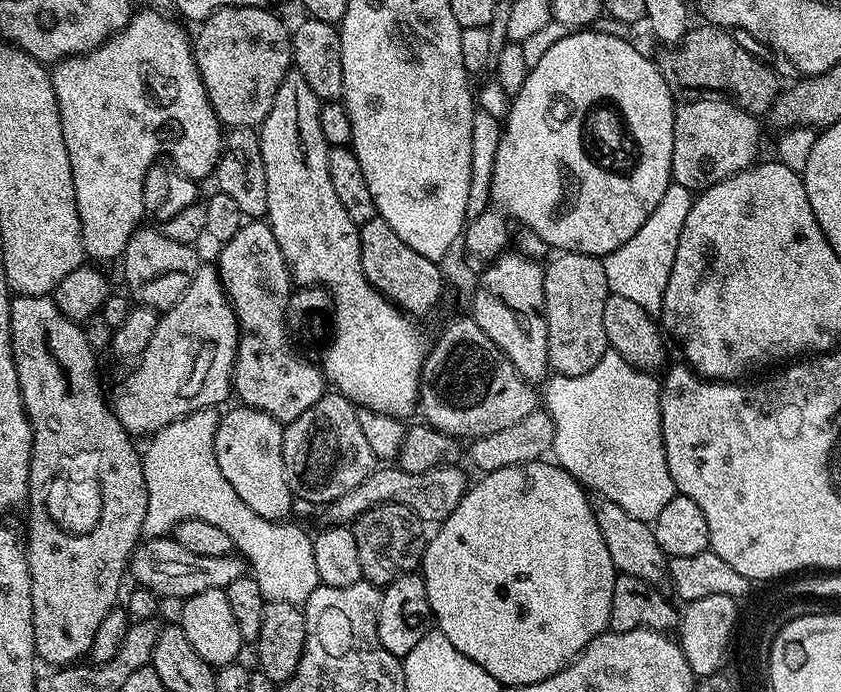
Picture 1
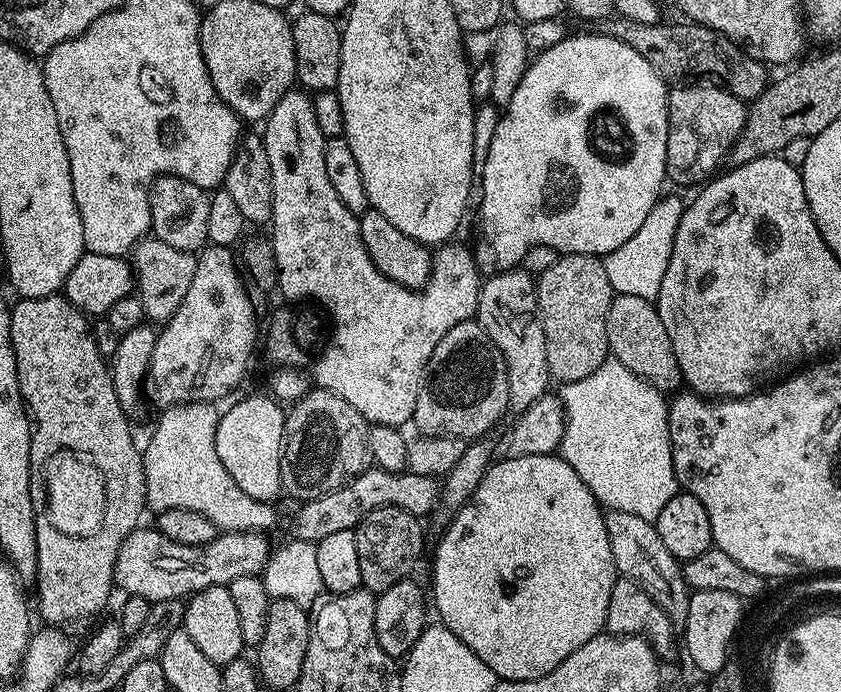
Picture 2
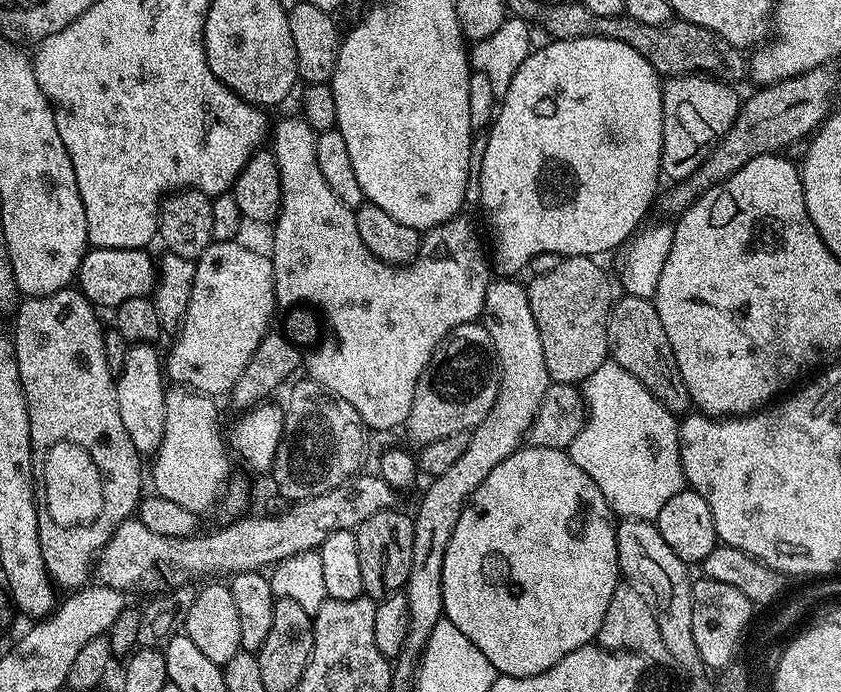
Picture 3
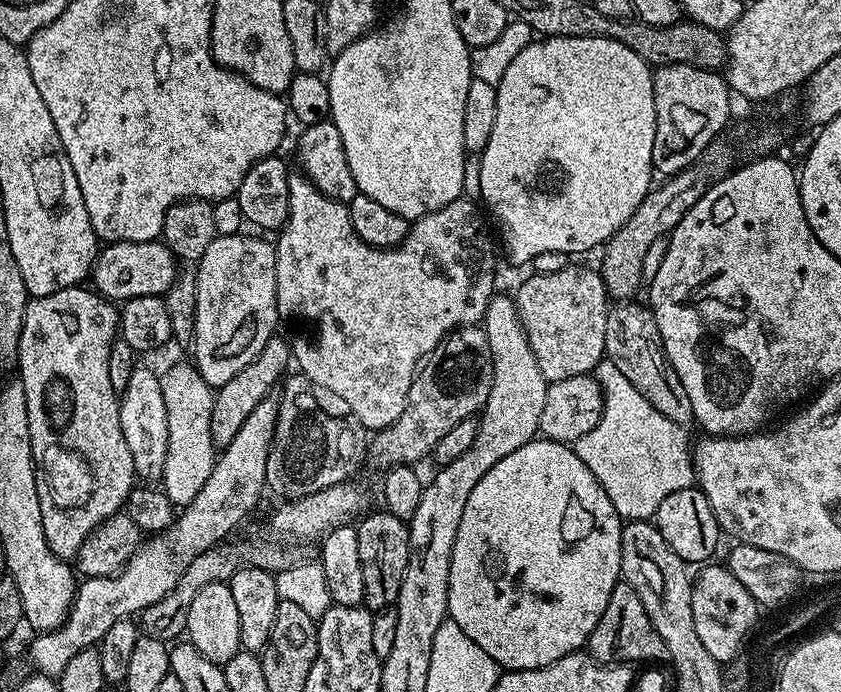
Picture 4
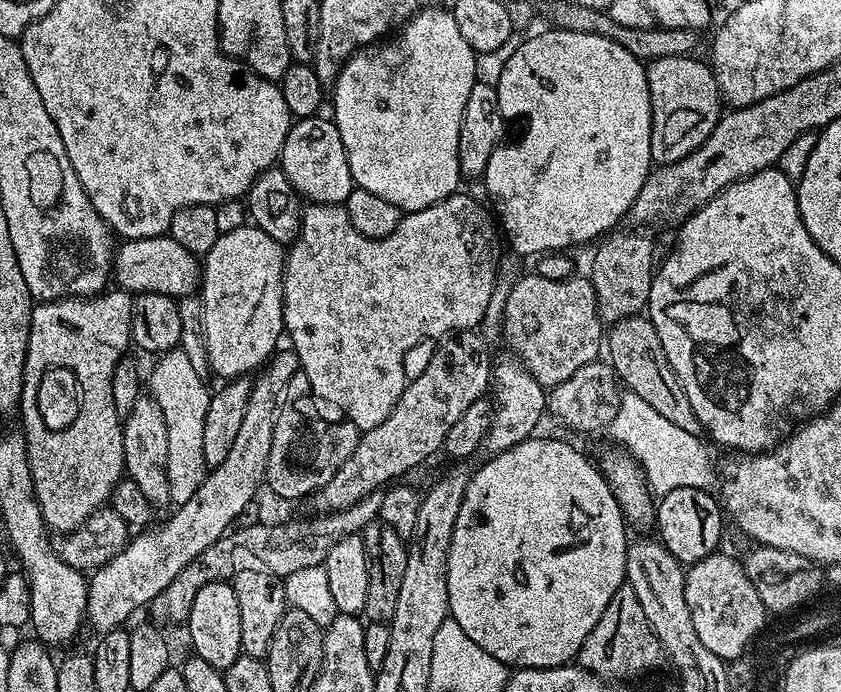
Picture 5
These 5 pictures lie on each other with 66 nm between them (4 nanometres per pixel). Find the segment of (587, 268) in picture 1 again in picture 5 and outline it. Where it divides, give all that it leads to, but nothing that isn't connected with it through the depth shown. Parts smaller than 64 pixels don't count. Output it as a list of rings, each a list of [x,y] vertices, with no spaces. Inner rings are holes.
[[[537,274],[517,279],[506,299],[502,336],[512,347],[511,355],[545,390],[566,382],[574,370],[582,370],[602,352],[602,321],[591,279],[581,274],[562,281]]]

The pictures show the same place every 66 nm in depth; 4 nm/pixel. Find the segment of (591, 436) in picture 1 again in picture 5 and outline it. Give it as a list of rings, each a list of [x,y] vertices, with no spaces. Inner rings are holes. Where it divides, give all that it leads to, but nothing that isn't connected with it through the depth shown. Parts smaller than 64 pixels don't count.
[[[625,391],[621,395],[618,414],[614,414],[610,425],[611,432],[620,443],[617,445],[640,464],[648,480],[648,487],[657,497],[679,488],[708,490],[717,483],[718,476],[714,464],[712,468],[712,460],[708,457],[708,448],[703,444],[703,439],[662,418],[662,414],[656,413],[646,401],[638,398],[638,394]]]

